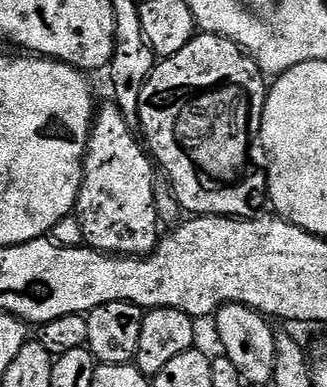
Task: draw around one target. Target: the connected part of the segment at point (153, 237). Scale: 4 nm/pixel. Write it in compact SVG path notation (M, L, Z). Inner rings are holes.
M115 104L98 106L87 144L87 155L83 158L83 185L79 189L77 216L86 248L120 257L146 257L161 240L161 222L155 206L157 169L140 138L136 134L135 138L131 133L134 133L132 126L125 123Z

